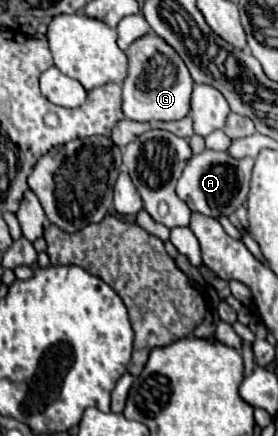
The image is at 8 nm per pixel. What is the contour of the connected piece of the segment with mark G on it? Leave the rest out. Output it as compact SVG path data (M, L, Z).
M156 33L136 39L128 49L128 77L122 83L122 111L134 121L178 121L190 113L194 81L180 55Z

